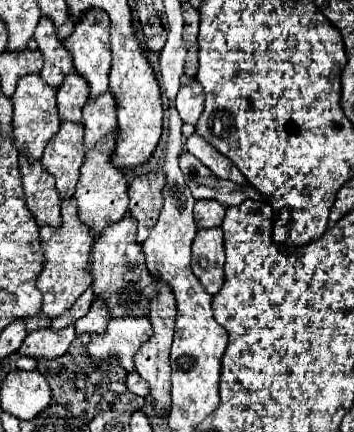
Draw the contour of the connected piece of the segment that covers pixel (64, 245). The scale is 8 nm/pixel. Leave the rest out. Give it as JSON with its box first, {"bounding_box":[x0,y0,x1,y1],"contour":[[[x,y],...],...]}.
{"bounding_box":[37,199,95,319],"contour":[[[63,199],[61,201],[61,225],[57,229],[53,227],[41,227],[41,247],[47,257],[45,269],[37,277],[37,287],[43,293],[43,313],[51,319],[59,317],[63,311],[71,309],[71,305],[81,297],[81,293],[91,285],[93,279],[89,279],[89,255],[91,245],[95,241],[95,233],[85,227],[85,223],[79,221],[77,215],[77,199]]]}

